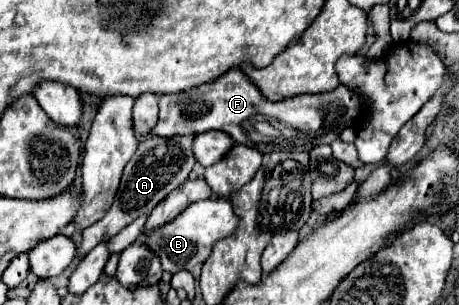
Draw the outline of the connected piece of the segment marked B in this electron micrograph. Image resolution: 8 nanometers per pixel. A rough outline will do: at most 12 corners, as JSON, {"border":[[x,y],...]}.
{"border":[[228,199],[188,205],[142,235],[162,269],[178,273],[208,259],[236,231]]}

